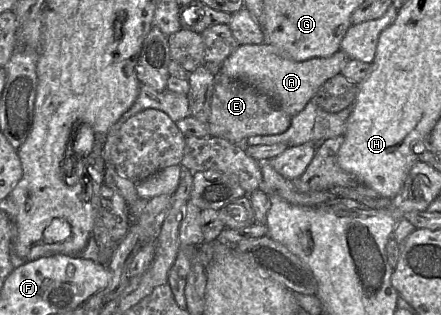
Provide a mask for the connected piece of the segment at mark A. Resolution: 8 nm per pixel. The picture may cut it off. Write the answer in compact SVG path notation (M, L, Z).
M262 44L239 45L221 64L220 73L248 84L269 96L287 115L297 115L330 78L341 73L348 61L341 50L330 57L311 58L297 62L285 56L275 46Z

